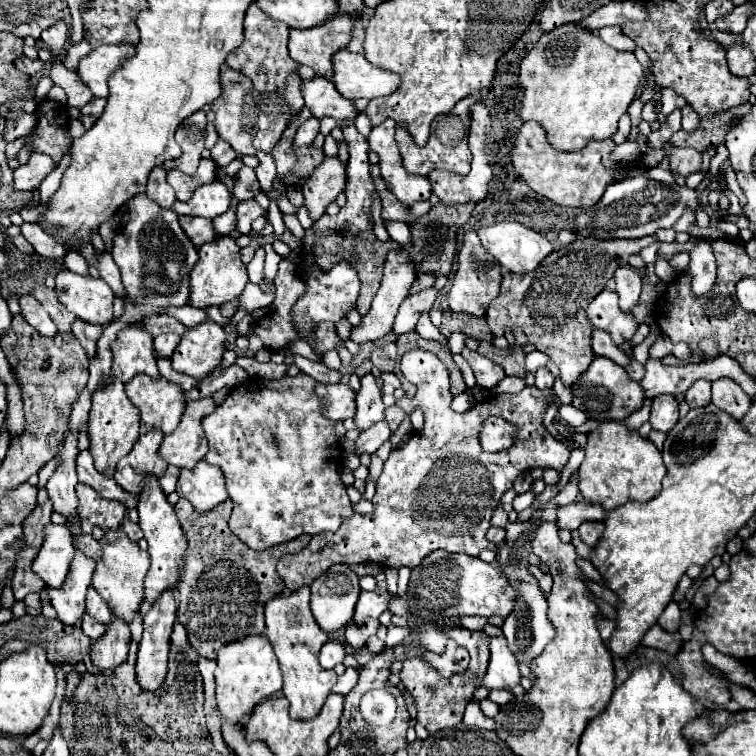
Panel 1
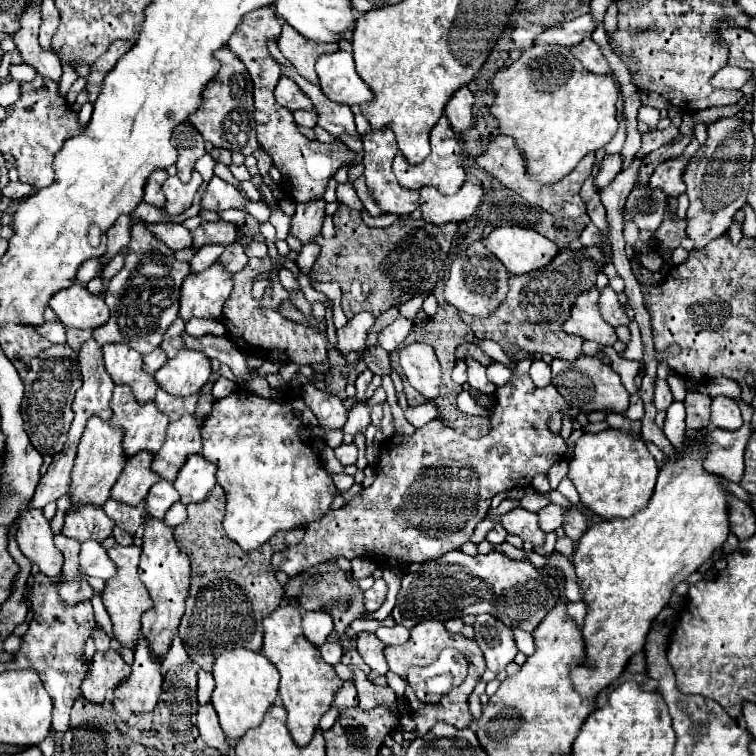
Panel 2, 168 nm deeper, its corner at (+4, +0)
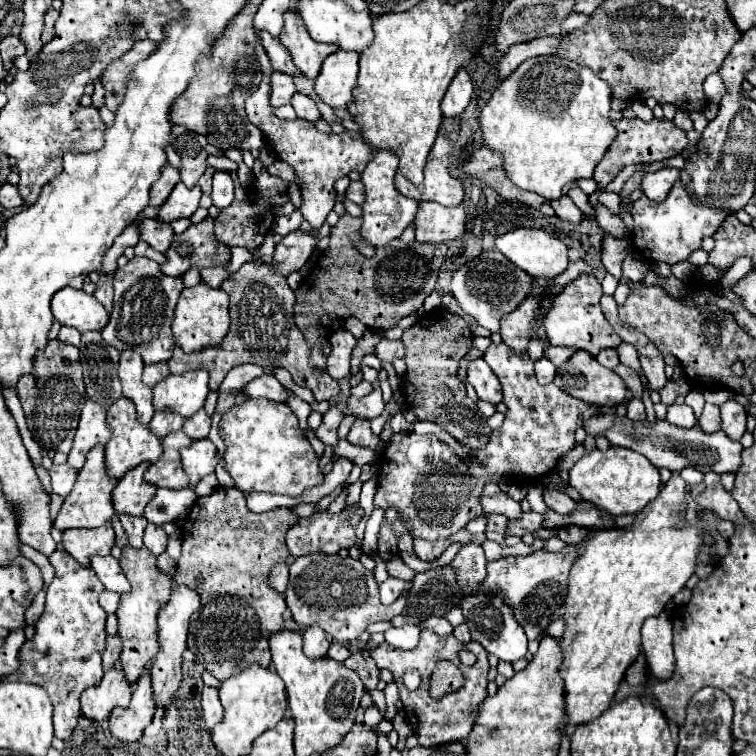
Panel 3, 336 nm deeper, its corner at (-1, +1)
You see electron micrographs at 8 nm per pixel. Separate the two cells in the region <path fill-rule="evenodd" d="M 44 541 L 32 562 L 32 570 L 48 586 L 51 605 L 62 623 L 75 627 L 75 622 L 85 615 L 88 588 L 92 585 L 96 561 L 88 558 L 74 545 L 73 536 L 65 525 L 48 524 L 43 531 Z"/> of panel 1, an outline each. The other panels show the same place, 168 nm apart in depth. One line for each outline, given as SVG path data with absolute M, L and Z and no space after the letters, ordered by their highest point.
M48 524L43 531L44 541L32 562L32 570L48 588L65 584L76 545L65 525Z
M75 549L65 584L60 588L49 588L51 605L62 623L75 627L75 622L85 615L88 588L92 585L96 561Z

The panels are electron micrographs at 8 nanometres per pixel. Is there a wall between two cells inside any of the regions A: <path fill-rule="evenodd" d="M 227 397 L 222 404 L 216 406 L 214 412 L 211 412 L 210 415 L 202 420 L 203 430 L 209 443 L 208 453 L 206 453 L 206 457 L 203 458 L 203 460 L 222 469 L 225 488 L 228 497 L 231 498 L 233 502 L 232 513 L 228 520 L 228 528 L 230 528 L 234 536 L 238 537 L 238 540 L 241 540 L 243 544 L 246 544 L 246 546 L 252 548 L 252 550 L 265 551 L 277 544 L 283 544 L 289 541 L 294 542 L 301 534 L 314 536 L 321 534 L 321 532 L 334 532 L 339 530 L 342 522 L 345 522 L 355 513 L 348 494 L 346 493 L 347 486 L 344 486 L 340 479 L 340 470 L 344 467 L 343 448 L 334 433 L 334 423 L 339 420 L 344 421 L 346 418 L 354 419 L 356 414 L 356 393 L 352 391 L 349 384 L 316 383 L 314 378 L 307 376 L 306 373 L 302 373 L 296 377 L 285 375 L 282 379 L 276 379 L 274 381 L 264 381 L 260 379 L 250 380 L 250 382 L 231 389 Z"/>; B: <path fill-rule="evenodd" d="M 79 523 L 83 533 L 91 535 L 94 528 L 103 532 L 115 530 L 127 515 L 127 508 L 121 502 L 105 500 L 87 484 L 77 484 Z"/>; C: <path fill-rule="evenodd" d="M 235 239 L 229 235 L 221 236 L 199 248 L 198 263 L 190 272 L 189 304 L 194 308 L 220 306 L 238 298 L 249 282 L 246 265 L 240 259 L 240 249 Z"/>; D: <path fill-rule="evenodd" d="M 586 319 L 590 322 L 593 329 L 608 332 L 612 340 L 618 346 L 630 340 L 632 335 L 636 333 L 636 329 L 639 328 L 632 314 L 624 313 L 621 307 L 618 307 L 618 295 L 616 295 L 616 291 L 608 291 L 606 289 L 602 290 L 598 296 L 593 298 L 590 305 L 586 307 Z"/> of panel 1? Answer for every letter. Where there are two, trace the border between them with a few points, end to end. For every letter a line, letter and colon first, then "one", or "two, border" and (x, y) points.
A: two, border (316, 383), (313, 387), (322, 405), (322, 414), (335, 422)
B: one
C: one
D: one

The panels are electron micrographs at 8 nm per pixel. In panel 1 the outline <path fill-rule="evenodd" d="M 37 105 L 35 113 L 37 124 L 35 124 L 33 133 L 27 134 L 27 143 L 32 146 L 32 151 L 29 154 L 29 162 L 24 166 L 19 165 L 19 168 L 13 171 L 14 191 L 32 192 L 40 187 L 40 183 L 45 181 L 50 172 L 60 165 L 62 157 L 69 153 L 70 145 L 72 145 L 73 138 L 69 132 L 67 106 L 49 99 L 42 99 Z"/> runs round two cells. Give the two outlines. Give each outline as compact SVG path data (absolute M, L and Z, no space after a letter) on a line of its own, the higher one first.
M42 99L37 105L37 124L33 133L27 134L27 143L32 146L31 153L47 154L57 167L62 157L69 153L73 141L69 132L68 108L49 99Z
M30 153L29 162L13 171L14 191L32 192L40 187L55 165L50 156L41 153Z

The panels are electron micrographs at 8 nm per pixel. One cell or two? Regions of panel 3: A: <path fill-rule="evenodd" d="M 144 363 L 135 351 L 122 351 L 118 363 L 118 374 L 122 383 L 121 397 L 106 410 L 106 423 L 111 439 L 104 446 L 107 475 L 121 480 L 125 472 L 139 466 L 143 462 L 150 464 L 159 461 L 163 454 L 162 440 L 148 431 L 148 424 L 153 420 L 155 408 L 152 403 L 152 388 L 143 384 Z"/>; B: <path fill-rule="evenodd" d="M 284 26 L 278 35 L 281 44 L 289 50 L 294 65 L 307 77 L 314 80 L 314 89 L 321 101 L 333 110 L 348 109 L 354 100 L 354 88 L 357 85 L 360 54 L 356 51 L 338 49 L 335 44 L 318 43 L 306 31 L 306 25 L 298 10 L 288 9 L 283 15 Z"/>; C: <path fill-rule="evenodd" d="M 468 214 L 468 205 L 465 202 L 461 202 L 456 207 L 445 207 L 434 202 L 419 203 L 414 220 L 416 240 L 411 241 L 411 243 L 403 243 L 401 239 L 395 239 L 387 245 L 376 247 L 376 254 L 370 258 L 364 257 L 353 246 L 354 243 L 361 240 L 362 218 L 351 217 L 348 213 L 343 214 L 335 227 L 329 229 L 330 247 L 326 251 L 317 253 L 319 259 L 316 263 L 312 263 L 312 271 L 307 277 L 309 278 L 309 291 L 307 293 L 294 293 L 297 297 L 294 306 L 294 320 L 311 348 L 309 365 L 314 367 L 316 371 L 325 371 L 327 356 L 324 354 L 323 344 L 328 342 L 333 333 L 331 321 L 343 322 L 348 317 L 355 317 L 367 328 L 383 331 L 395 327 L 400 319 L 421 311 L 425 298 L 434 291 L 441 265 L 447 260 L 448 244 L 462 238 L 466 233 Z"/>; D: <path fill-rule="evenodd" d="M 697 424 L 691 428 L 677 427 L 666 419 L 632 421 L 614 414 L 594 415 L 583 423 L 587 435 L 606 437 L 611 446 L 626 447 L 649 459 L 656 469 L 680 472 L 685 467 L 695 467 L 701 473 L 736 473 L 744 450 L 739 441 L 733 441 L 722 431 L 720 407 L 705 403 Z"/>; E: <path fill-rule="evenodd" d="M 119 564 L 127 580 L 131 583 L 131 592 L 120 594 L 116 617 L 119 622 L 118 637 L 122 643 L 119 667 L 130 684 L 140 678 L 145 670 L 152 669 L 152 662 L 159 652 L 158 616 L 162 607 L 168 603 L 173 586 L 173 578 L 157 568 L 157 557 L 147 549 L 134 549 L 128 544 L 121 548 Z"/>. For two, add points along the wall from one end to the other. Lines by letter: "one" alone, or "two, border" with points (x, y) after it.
A: two, border (124, 396), (134, 405), (136, 418), (147, 426)
B: two, border (338, 50), (329, 54), (322, 61), (318, 75), (313, 79)
C: two, border (415, 241), (442, 242), (447, 244)
D: two, border (697, 424), (707, 432), (721, 430)
E: one

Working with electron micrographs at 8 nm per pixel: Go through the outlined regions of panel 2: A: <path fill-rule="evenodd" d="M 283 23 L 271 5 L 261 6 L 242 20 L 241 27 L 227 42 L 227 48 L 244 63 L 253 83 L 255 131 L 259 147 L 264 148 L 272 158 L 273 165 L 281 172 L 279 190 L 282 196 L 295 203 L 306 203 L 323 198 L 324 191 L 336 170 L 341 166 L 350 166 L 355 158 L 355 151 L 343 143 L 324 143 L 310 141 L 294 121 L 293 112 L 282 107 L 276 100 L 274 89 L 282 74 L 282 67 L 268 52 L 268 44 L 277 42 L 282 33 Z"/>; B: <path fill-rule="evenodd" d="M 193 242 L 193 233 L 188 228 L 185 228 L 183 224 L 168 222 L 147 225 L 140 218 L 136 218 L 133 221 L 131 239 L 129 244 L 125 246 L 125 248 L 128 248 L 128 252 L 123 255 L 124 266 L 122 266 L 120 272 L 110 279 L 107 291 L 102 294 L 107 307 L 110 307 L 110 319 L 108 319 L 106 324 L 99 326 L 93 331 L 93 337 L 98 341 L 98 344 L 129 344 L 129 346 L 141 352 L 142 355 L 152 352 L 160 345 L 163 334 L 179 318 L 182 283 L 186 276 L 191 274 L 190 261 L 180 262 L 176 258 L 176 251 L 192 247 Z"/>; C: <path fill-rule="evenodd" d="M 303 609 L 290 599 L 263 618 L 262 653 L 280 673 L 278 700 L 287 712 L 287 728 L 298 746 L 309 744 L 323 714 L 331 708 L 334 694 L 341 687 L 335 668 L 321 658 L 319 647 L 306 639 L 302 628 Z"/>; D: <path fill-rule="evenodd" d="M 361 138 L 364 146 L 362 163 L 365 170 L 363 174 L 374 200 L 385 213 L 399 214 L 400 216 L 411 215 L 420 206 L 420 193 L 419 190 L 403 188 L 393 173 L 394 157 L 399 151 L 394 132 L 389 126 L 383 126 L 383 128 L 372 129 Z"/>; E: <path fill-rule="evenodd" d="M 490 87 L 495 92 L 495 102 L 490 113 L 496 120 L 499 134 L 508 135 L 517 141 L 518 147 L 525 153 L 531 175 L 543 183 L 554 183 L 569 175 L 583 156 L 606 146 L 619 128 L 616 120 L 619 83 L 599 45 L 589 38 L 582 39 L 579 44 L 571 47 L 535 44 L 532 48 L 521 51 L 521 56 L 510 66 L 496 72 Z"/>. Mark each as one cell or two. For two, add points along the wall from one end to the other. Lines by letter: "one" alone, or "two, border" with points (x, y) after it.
A: one
B: two, border (149, 225), (148, 228), (175, 251)
C: one
D: one
E: two, border (570, 47), (569, 50), (587, 69), (594, 72), (611, 72)

